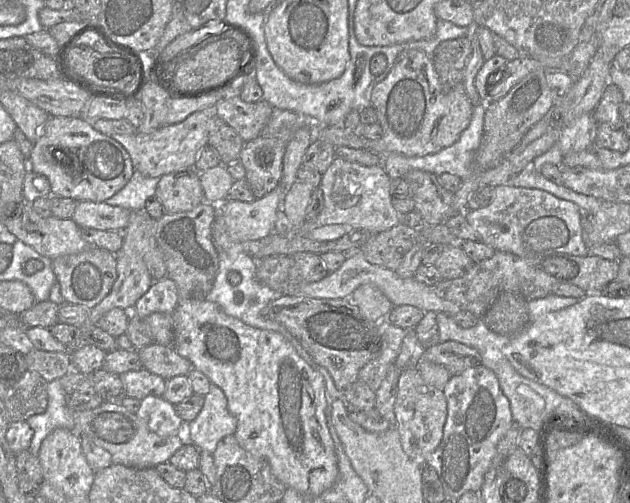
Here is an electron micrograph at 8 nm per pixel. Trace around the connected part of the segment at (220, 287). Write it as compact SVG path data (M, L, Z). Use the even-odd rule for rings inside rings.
M224 251L219 252L219 271L215 280L213 289L207 295L205 299L215 302L222 310L235 317L245 324L259 329L275 331L282 334L290 343L294 346L297 353L316 371L318 371L324 378L326 392L329 400L339 399L345 404L349 404L345 398L344 391L340 391L336 388L335 383L326 368L317 364L310 354L303 348L299 341L281 324L267 319L262 316L262 310L274 300L277 300L284 294L277 292L271 288L260 283L256 278L257 260L248 255L247 253L241 253L238 256L230 256ZM230 271L238 272L241 276L241 282L237 285L233 285L228 280L228 274Z

